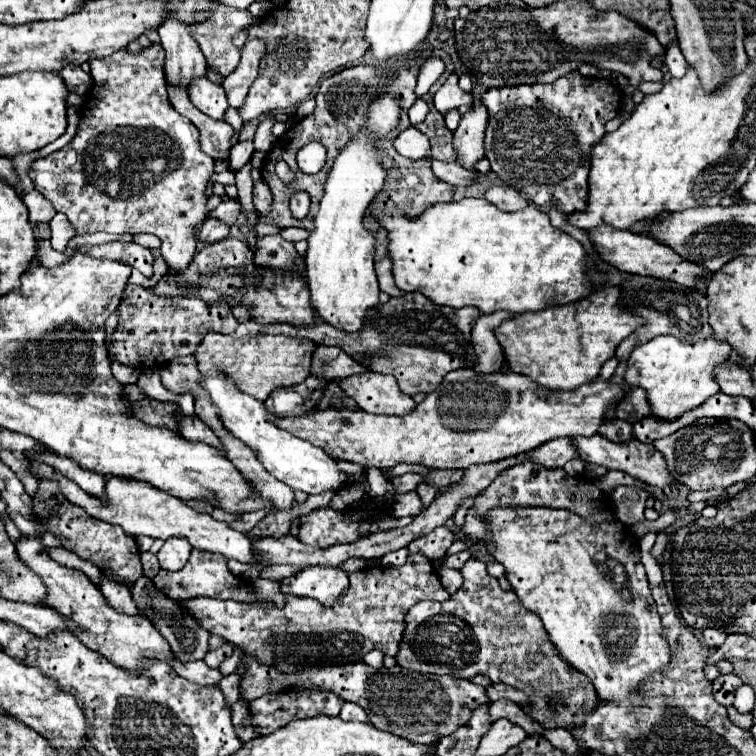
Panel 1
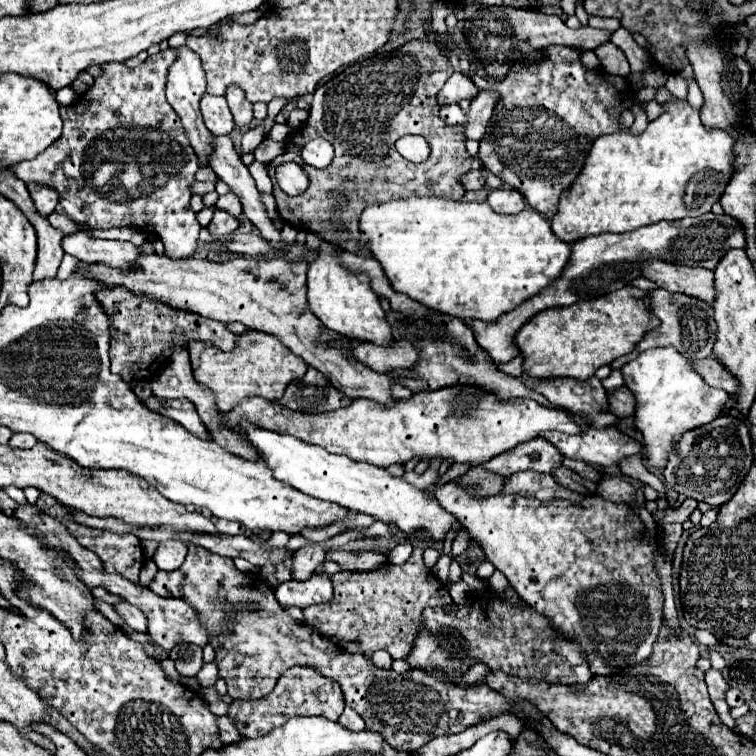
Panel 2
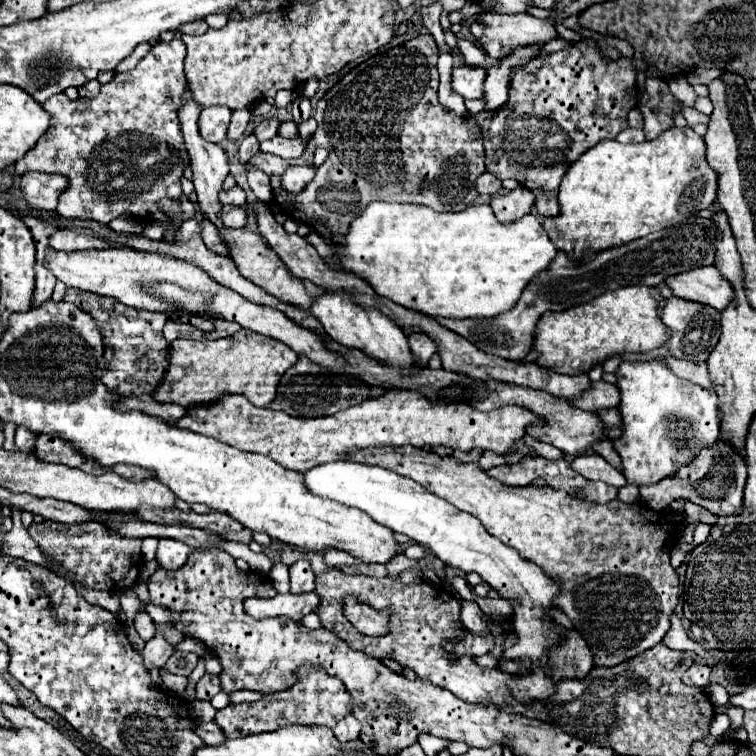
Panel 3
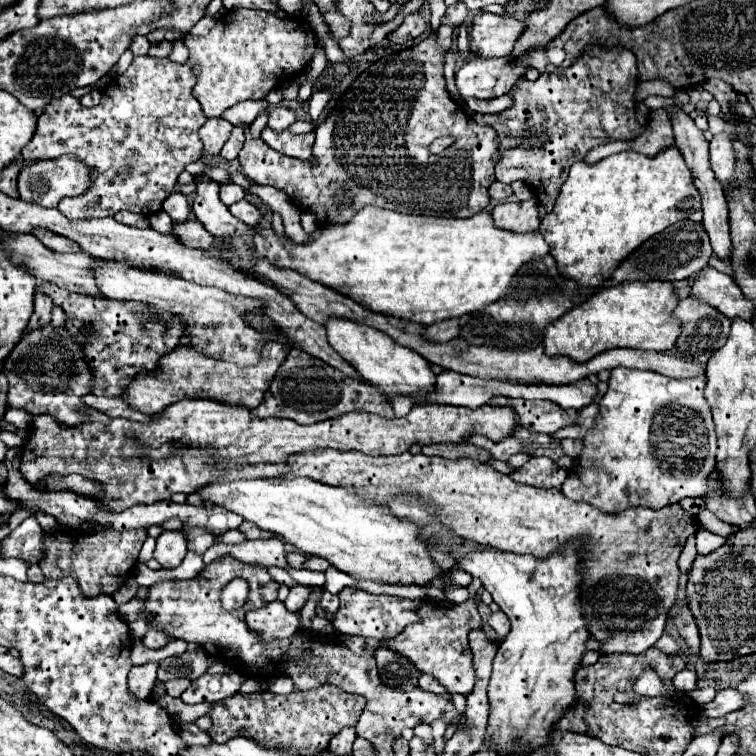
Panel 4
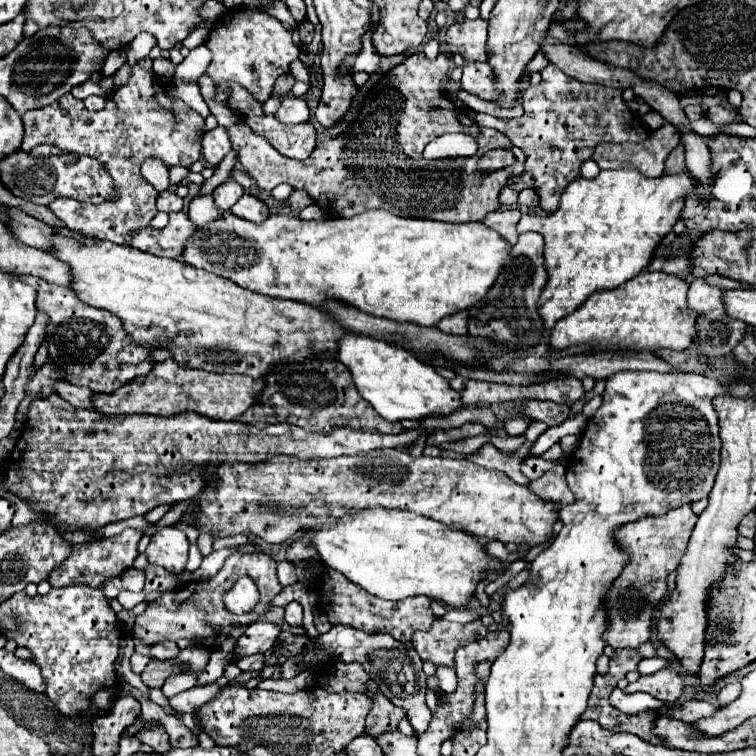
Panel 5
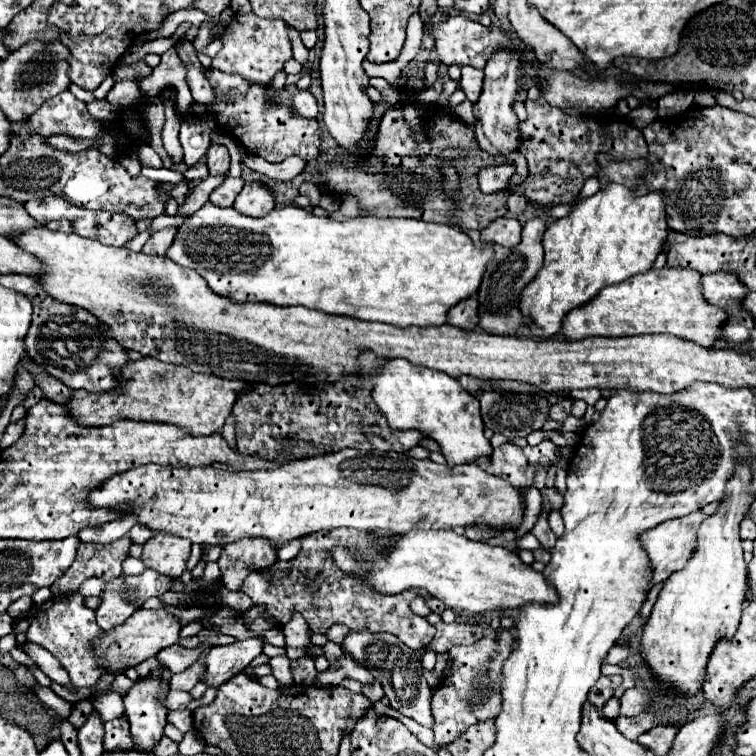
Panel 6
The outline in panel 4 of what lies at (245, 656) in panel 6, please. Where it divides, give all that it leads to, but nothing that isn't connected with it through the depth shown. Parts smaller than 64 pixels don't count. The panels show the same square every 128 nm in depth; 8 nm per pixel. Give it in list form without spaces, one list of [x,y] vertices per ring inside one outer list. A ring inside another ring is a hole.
[[[270,602],[266,608],[250,610],[246,616],[248,628],[256,632],[262,640],[278,640],[278,638],[290,638],[298,630],[300,614],[288,612],[282,602]]]

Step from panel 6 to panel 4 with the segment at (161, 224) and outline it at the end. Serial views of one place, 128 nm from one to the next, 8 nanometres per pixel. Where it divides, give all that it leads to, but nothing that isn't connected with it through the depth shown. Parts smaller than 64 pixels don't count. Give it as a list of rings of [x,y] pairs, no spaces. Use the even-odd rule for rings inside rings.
[[[202,174],[204,180],[198,184],[196,198],[192,204],[192,212],[196,214],[198,222],[212,234],[212,236],[234,236],[234,234],[248,234],[252,232],[250,226],[236,220],[228,206],[224,206],[218,198],[220,184],[210,180]]]

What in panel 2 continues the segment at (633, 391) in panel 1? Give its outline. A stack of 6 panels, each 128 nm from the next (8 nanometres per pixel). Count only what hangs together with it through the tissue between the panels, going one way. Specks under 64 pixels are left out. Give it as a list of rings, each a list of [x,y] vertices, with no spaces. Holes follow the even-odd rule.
[[[626,386],[608,392],[608,412],[612,412],[618,418],[626,418],[634,414],[634,398]]]

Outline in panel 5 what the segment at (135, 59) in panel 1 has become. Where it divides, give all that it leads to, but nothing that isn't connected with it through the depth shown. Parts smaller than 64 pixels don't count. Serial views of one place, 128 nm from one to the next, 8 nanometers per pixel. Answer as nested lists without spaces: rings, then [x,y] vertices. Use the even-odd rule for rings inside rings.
[[[202,44],[202,46],[190,50],[188,56],[184,58],[184,62],[176,66],[174,78],[196,82],[202,74],[206,74],[206,68],[208,68],[210,60],[212,60],[212,52]],[[138,64],[132,66],[130,82],[108,96],[104,110],[90,112],[82,100],[74,98],[72,94],[64,94],[54,104],[26,112],[22,122],[22,148],[26,152],[38,144],[52,144],[66,152],[98,158],[108,168],[118,190],[116,200],[104,204],[84,204],[72,198],[56,198],[52,204],[48,204],[54,216],[66,222],[72,232],[80,232],[98,240],[128,242],[132,234],[140,232],[140,228],[148,226],[148,222],[156,216],[158,192],[140,174],[140,164],[146,158],[156,156],[166,166],[190,166],[200,158],[202,150],[198,132],[204,126],[204,118],[182,100],[170,98],[160,78],[152,72],[146,72]]]

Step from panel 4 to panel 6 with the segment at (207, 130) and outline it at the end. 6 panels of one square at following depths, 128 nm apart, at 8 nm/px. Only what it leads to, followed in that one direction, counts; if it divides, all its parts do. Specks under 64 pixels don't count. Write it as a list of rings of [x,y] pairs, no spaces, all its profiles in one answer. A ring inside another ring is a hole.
[[[212,144],[208,148],[208,154],[206,154],[208,162],[208,170],[212,176],[218,176],[218,174],[228,174],[230,170],[230,154],[226,150],[226,146],[218,146],[218,144]]]

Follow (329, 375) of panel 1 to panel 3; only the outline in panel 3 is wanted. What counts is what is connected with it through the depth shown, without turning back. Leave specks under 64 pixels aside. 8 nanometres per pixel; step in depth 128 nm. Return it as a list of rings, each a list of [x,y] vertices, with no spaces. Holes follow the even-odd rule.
[[[412,334],[412,336],[408,336],[408,342],[410,342],[410,350],[412,350],[416,362],[418,362],[422,368],[428,364],[430,356],[432,356],[434,352],[438,352],[436,342],[434,342],[432,338],[428,338],[426,334]]]

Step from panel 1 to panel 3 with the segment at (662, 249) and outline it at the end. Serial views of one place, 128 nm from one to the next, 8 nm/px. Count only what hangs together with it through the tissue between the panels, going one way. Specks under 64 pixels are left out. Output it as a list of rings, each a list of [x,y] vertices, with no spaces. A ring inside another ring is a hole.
[[[716,266],[694,268],[678,276],[666,278],[674,296],[724,310],[734,300],[732,284],[716,270]]]

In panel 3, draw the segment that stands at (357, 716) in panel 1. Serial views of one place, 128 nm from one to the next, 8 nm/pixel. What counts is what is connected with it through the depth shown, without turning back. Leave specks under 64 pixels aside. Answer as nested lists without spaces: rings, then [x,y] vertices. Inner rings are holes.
[[[348,714],[336,728],[334,728],[334,736],[340,740],[340,742],[350,742],[350,740],[356,740],[360,734],[360,722]]]

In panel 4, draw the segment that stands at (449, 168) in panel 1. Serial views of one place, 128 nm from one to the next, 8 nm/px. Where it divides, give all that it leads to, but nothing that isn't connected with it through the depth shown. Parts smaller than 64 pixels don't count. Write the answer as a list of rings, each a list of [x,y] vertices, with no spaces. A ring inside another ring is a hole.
[[[494,182],[490,186],[490,196],[494,200],[506,200],[508,196],[512,196],[512,188],[508,184],[502,184],[502,182]]]

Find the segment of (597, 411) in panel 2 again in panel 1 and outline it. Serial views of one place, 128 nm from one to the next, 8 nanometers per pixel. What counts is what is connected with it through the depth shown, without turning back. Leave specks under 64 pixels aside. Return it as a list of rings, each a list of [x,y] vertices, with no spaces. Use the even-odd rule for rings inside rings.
[[[614,418],[614,420],[604,420],[604,424],[600,426],[598,432],[612,442],[626,442],[626,440],[632,438],[632,428],[630,426],[632,426],[630,422]]]

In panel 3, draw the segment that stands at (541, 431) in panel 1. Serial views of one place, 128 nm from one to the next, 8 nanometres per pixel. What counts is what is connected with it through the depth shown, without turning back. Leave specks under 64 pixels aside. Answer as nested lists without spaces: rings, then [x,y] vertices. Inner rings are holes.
[[[386,392],[378,398],[368,398],[358,406],[336,412],[324,418],[292,418],[286,412],[274,412],[268,408],[256,408],[244,396],[222,396],[210,404],[188,406],[186,414],[170,422],[178,428],[212,436],[238,450],[270,456],[274,462],[288,470],[306,472],[318,464],[344,460],[352,448],[372,446],[450,446],[454,450],[492,450],[504,454],[510,444],[518,442],[526,434],[526,426],[538,422],[538,418],[522,406],[500,406],[490,412],[480,412],[466,402],[428,402],[418,392]]]

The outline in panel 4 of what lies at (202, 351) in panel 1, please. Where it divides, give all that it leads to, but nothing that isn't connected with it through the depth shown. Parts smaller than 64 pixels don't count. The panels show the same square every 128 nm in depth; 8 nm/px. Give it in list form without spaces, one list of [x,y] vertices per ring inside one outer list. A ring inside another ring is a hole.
[[[268,342],[262,352],[262,360],[258,366],[252,368],[236,368],[230,362],[212,360],[208,356],[200,356],[198,352],[192,352],[188,346],[180,346],[178,350],[172,350],[168,356],[164,356],[158,362],[158,368],[150,372],[150,376],[134,378],[130,384],[130,392],[126,394],[126,402],[130,408],[144,412],[144,414],[156,414],[162,412],[166,406],[176,404],[180,400],[216,400],[230,406],[244,406],[244,408],[256,408],[260,404],[264,392],[268,390],[268,384],[272,382],[272,376],[280,368],[286,356],[286,346],[280,342]]]

